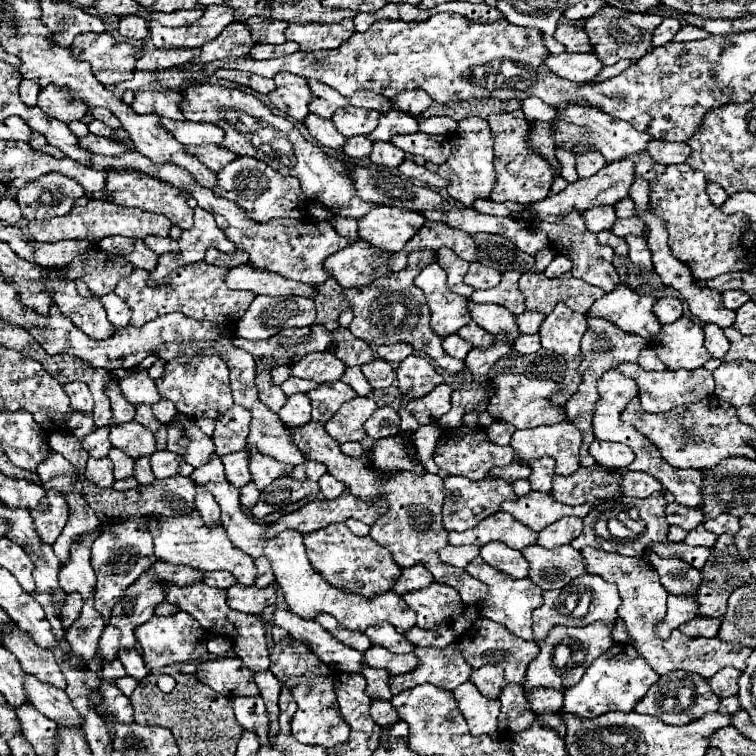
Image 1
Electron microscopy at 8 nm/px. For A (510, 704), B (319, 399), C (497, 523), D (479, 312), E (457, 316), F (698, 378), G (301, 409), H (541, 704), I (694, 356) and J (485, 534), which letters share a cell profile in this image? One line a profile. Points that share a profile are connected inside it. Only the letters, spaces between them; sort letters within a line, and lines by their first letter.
A
B
C J
D
E
F
G
H
I

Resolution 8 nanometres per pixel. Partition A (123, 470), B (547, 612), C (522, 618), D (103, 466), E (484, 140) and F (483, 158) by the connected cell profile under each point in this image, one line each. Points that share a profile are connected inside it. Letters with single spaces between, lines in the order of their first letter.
A
B
C
D
E F

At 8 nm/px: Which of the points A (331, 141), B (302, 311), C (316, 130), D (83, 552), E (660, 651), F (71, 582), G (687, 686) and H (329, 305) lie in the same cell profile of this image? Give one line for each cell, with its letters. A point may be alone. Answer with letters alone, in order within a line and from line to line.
A C
B
D F
E
G
H

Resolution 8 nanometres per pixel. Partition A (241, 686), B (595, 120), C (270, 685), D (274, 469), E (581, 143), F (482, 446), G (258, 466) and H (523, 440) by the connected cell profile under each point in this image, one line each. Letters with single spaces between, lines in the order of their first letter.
A
B E
C
D G
F
H

